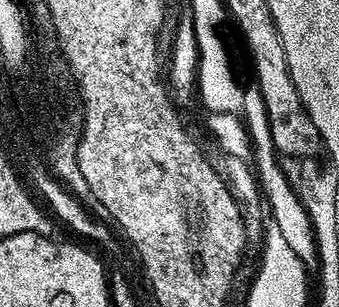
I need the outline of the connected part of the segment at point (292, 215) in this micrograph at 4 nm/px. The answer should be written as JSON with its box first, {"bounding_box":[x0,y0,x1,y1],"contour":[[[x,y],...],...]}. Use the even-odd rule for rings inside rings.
{"bounding_box":[240,82,319,277],"contour":[[[254,82],[247,83],[244,86],[243,108],[240,114],[252,145],[252,160],[257,181],[265,201],[270,205],[272,216],[278,223],[278,227],[281,229],[281,233],[285,237],[285,241],[287,241],[290,249],[294,251],[306,268],[307,277],[319,277],[319,250],[317,248],[312,222],[309,220],[309,214],[305,210],[304,203],[300,200],[299,193],[295,190],[293,183],[291,186],[279,164],[281,162],[279,155],[274,152],[270,124],[266,115],[265,100],[262,98],[261,90]]]}

